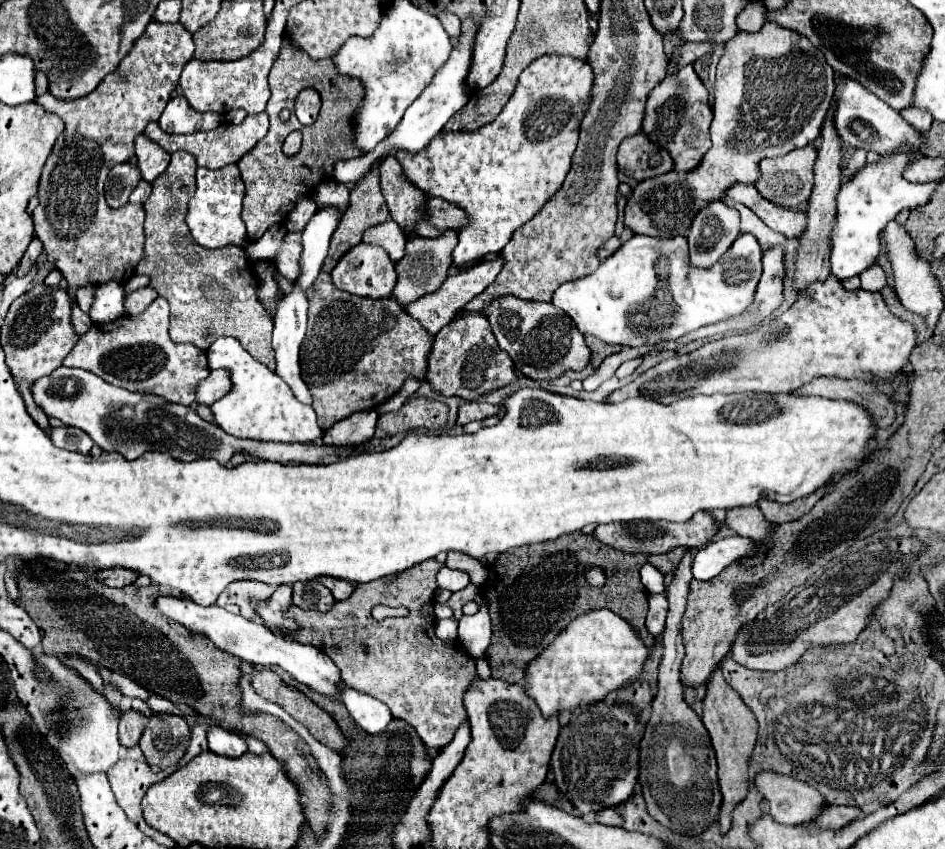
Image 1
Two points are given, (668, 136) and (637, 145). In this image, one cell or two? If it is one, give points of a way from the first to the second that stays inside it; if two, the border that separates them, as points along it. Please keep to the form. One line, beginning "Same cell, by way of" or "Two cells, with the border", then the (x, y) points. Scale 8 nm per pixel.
Two cells, with the border (641, 132), (643, 132), (654, 144), (658, 145), (659, 147), (662, 147), (665, 151), (669, 152), (671, 159), (674, 159), (674, 170)

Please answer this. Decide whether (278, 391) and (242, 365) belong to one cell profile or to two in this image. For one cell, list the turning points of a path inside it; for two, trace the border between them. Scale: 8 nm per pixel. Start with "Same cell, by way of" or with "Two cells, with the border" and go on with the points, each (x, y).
Same cell, by way of (273, 392), (242, 377)

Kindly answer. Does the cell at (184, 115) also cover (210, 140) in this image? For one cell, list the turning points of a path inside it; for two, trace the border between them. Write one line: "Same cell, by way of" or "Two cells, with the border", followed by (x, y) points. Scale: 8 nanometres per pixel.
Two cells, with the border (158, 121), (159, 127), (161, 127), (163, 131), (172, 134), (191, 134), (212, 131), (213, 129), (216, 129), (221, 123)

